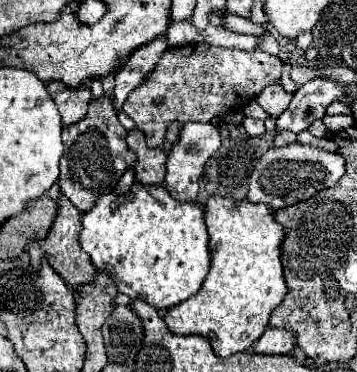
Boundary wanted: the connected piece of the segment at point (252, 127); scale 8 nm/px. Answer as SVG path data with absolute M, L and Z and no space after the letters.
M245 117L241 121L241 127L251 135L251 137L261 137L265 133L265 125L261 119L251 119L251 117Z

